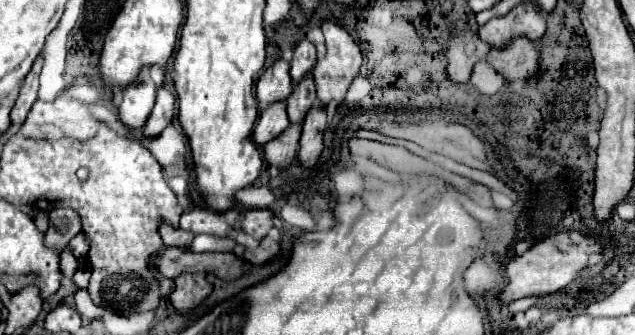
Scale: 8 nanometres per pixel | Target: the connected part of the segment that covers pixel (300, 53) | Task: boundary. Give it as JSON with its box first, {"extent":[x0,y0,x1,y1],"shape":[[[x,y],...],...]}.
{"extent":[290,39,316,83],"shape":[[[308,39],[298,41],[294,47],[294,59],[290,65],[292,81],[294,83],[300,81],[300,77],[304,77],[304,73],[310,73],[314,65],[316,65],[316,47]]]}

